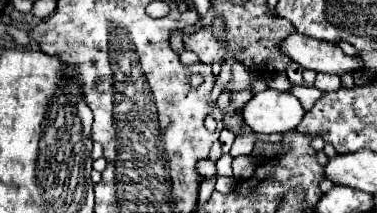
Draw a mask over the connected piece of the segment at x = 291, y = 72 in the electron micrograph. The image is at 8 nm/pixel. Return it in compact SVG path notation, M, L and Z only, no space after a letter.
M292 63L286 69L286 75L291 82L291 84L295 83L298 85L307 85L302 77L304 69L297 63Z

